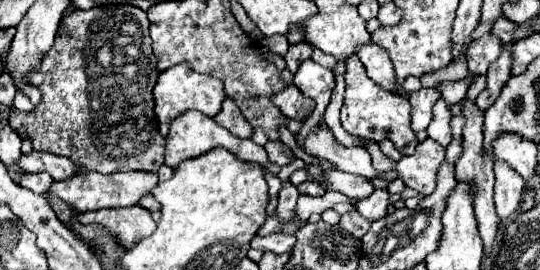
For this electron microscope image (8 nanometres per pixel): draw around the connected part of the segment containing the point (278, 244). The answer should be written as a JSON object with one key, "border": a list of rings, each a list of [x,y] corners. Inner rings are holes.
{"border":[[[267,234],[267,236],[255,236],[251,240],[251,248],[259,248],[263,252],[273,252],[273,254],[287,254],[293,250],[295,236],[293,234]]]}

